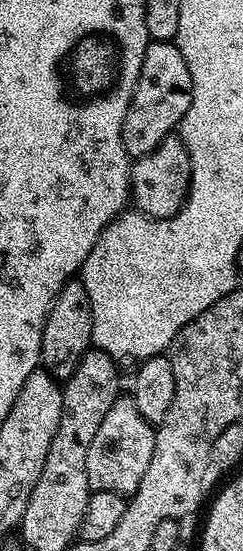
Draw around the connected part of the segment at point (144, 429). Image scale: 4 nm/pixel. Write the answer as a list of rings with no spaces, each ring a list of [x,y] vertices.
[[[119,395],[118,401],[104,414],[92,446],[88,446],[88,482],[93,491],[114,491],[123,497],[129,497],[140,486],[148,462],[152,462],[155,425],[150,424],[140,410],[136,410],[129,395]]]

